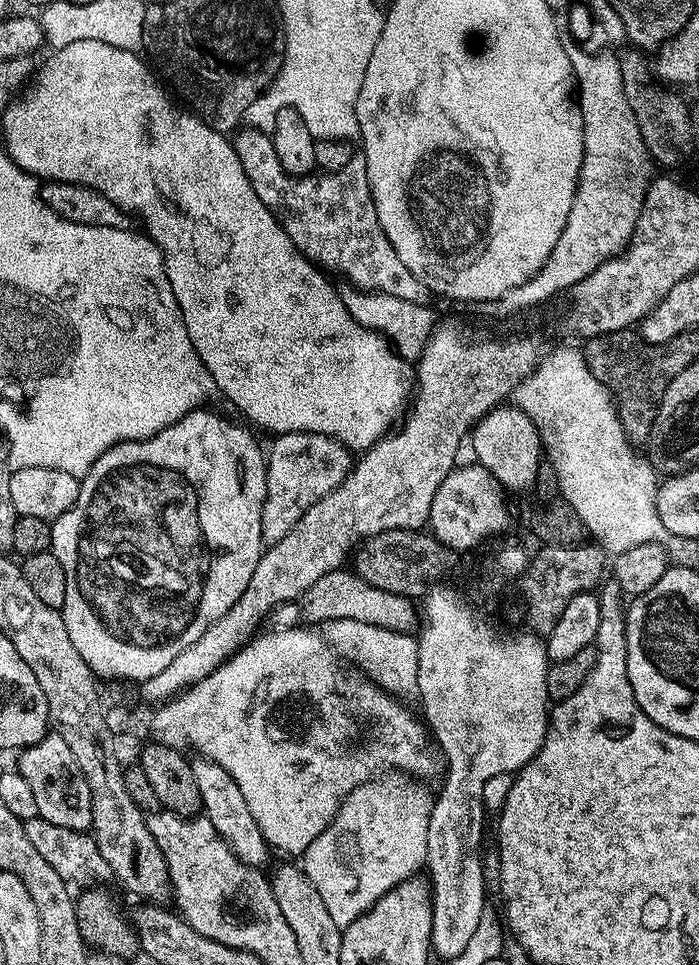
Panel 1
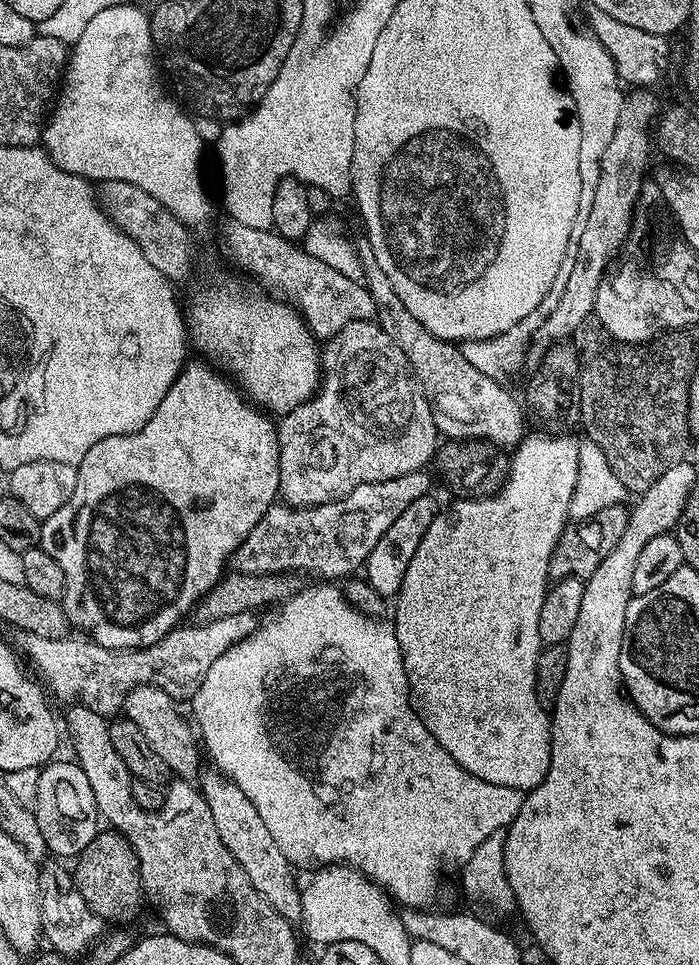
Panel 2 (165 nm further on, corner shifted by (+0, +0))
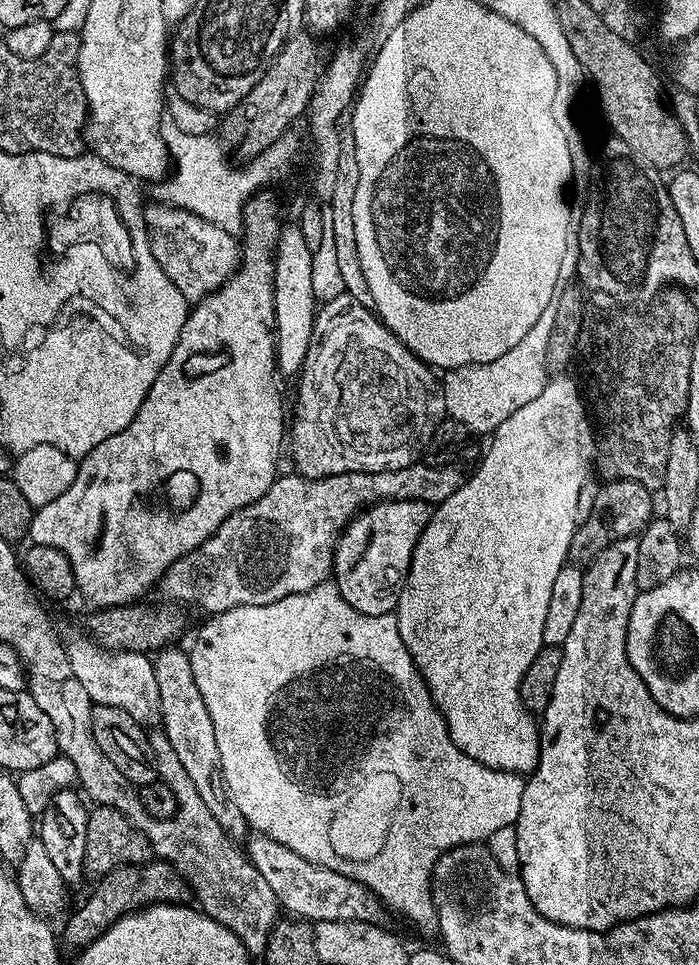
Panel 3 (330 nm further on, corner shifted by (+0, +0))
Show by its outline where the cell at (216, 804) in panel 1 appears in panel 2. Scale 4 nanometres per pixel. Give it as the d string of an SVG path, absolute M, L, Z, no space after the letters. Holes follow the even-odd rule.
M142 684L124 702L123 715L142 730L146 742L150 742L150 750L158 754L166 762L166 766L179 779L195 781L201 775L200 756L202 748L198 743L197 733L193 725L184 721L184 716L179 712L177 701L170 694L158 690L153 684Z

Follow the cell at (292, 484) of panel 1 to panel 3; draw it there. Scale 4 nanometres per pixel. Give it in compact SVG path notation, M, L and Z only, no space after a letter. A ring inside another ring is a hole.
M343 294L326 301L317 311L316 321L312 327L310 350L306 350L306 362L298 377L300 385L296 388L296 417L290 420L290 448L292 444L292 460L296 463L295 471L308 480L322 480L325 476L337 476L347 472L381 472L382 470L402 470L406 466L417 463L423 457L430 438L436 427L446 419L444 394L437 373L423 360L419 360L401 340L384 325L369 305L358 302L350 295Z

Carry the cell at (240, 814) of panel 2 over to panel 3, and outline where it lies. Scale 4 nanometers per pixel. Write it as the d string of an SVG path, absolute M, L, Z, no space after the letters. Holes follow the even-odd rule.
M178 647L161 648L155 653L152 662L154 678L158 680L159 723L166 738L170 738L170 746L174 746L178 753L186 774L190 774L190 782L194 782L202 802L206 802L210 814L218 818L218 826L222 826L222 830L226 830L226 834L233 840L240 842L245 839L244 832L247 833L249 827L242 818L242 810L234 806L228 787L224 784L222 758L218 758L218 742L214 742L214 722L210 722L210 710L206 710L206 702L202 702L198 682L194 682L191 655Z

